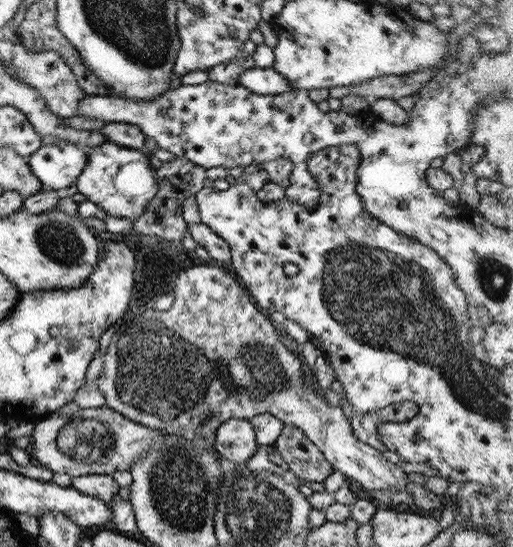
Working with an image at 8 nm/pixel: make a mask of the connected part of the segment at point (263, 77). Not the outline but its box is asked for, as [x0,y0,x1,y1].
[237,66,295,96]

